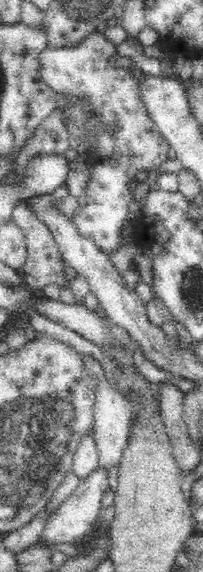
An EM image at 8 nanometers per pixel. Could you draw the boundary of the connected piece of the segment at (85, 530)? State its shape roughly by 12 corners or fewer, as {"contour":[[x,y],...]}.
{"contour":[[96,469],[42,523],[34,545],[74,544],[93,529],[108,489]]}

